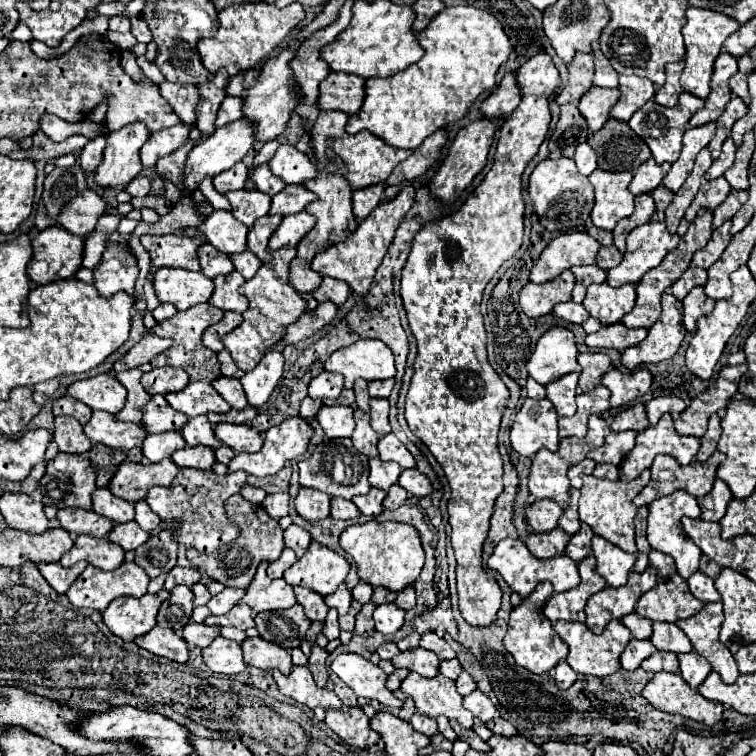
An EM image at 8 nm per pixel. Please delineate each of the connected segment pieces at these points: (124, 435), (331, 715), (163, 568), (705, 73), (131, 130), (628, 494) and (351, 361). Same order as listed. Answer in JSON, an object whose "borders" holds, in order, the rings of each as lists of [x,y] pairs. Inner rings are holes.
{"borders":[[[[94,410],[92,420],[84,426],[84,434],[92,440],[92,444],[104,444],[118,450],[130,450],[134,446],[140,448],[146,438],[142,426],[120,422],[104,410]]],[[[362,708],[326,710],[324,724],[346,744],[356,748],[368,748],[380,740],[380,736],[368,728],[368,716],[362,712]]],[[[160,530],[156,536],[150,536],[140,548],[136,548],[134,562],[150,576],[156,578],[160,574],[170,572],[176,566],[176,538],[172,530]]],[[[688,8],[686,18],[688,18],[688,22],[682,28],[682,36],[686,42],[686,58],[684,58],[686,68],[680,76],[680,84],[684,86],[686,92],[704,100],[710,94],[710,78],[712,78],[712,70],[714,70],[714,60],[722,52],[724,40],[730,34],[734,34],[740,28],[740,24],[726,14],[720,14],[714,10],[702,10],[702,8]]],[[[132,122],[106,136],[106,150],[96,168],[96,184],[104,188],[124,190],[126,184],[142,172],[140,148],[150,138],[146,124]]],[[[644,470],[638,478],[632,482],[610,482],[594,476],[582,476],[584,484],[580,488],[580,522],[586,522],[594,534],[606,538],[608,542],[616,544],[624,552],[636,552],[636,542],[634,542],[634,516],[638,508],[634,506],[634,498],[642,492],[642,488],[650,482],[650,470]]],[[[358,340],[348,348],[336,350],[326,362],[324,370],[344,376],[344,388],[352,388],[358,378],[368,382],[394,378],[394,356],[380,340]]]]}

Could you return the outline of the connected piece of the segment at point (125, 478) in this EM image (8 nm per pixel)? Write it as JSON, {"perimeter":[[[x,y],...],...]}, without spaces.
{"perimeter":[[[170,458],[158,464],[136,464],[124,462],[110,482],[110,492],[126,502],[144,500],[152,486],[170,486],[178,474],[178,466]]]}

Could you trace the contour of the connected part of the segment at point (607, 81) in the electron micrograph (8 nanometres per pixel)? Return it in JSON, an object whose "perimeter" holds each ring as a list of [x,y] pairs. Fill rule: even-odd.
{"perimeter":[[[592,44],[596,56],[596,72],[594,72],[594,86],[600,88],[618,88],[618,72],[608,64],[608,58],[602,54],[600,44]]]}

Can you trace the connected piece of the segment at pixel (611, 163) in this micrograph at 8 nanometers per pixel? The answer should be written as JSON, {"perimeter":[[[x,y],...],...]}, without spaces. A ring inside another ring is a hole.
{"perimeter":[[[610,118],[602,130],[588,136],[588,144],[598,154],[600,170],[636,170],[652,152],[646,148],[646,142],[632,132],[626,122]]]}

